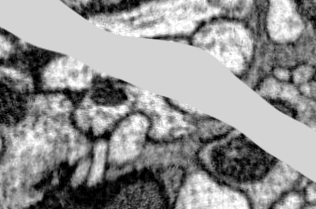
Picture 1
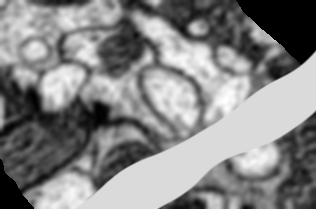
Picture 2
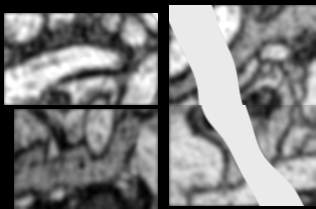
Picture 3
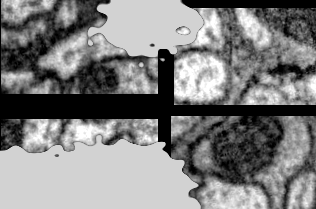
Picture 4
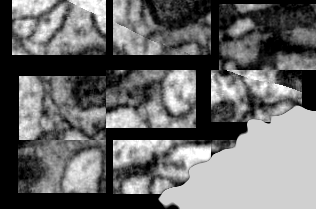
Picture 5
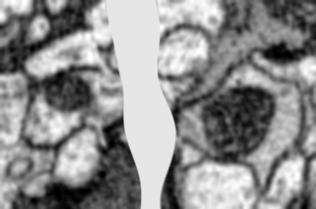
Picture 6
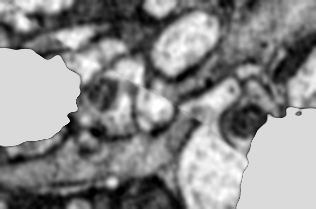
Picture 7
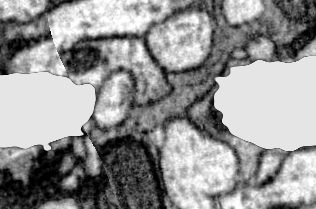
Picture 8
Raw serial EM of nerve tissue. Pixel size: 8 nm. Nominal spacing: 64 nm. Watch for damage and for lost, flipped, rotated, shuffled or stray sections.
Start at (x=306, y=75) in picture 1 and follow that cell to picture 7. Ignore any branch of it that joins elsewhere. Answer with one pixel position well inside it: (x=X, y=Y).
(x=247, y=71)

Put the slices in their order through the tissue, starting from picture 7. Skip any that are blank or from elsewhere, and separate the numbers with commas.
7, 3, 5, 8, 1, 4, 6, 2

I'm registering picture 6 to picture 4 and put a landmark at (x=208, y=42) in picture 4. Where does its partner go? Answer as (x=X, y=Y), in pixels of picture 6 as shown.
(x=202, y=18)

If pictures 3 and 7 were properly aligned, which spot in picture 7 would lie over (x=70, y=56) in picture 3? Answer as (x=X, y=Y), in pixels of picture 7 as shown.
(x=97, y=24)

